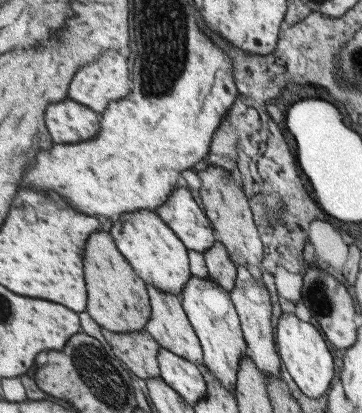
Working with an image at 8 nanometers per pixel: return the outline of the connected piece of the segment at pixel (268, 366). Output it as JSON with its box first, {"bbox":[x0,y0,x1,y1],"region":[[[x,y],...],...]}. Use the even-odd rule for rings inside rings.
{"bbox":[229,266,279,377],"region":[[[238,266],[234,286],[229,295],[233,295],[233,303],[237,303],[237,311],[241,311],[240,327],[245,327],[245,343],[249,343],[249,358],[264,375],[279,377],[279,357],[275,353],[273,343],[273,325],[271,325],[271,299],[269,291],[261,280],[255,279],[248,271],[248,268]]]}

